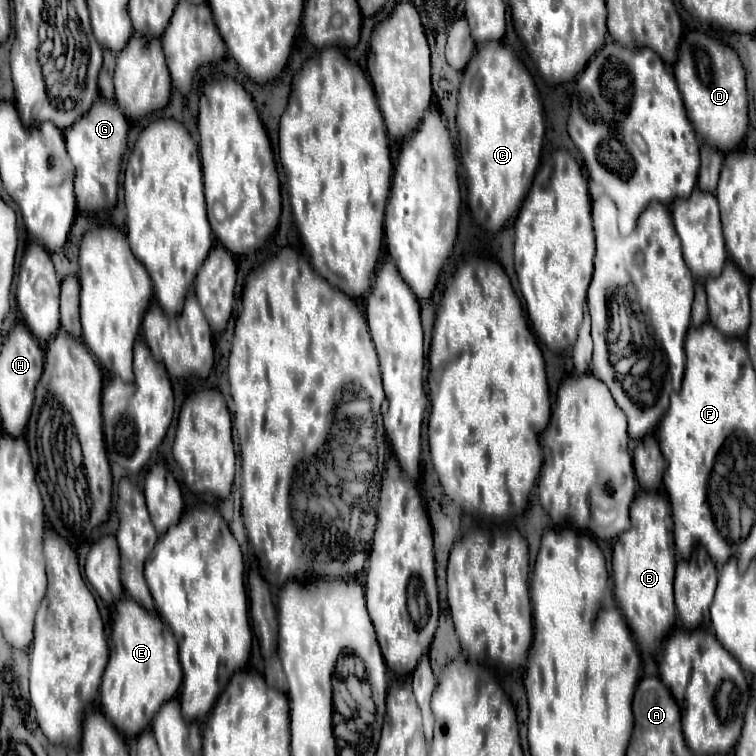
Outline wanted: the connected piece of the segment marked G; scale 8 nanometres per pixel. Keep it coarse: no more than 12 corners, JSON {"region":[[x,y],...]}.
{"region":[[99,96],[65,132],[77,206],[113,208],[129,124]]}

